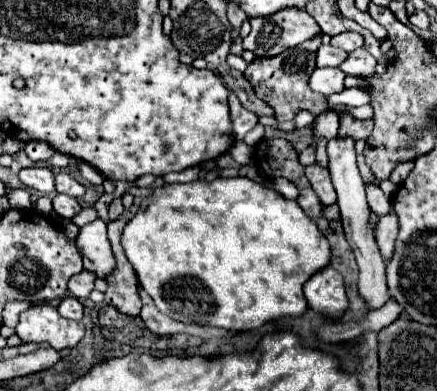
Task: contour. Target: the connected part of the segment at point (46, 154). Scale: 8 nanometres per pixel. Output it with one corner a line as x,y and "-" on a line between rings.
29,142
29,144
25,144
25,154
31,158
31,160
51,160
53,158
53,148
51,146
47,146
47,144
43,144
43,142

